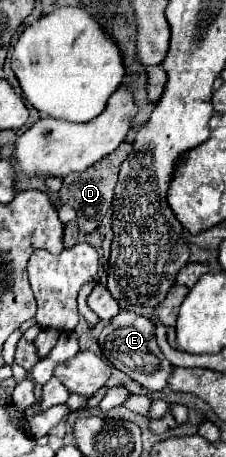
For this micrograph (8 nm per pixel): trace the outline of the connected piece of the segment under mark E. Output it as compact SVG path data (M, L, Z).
M119 312L101 332L99 336L99 346L105 354L105 358L125 372L129 378L139 382L147 390L163 390L167 386L167 380L173 372L171 362L163 356L163 352L157 346L155 340L155 324L149 318L137 316L133 312Z

